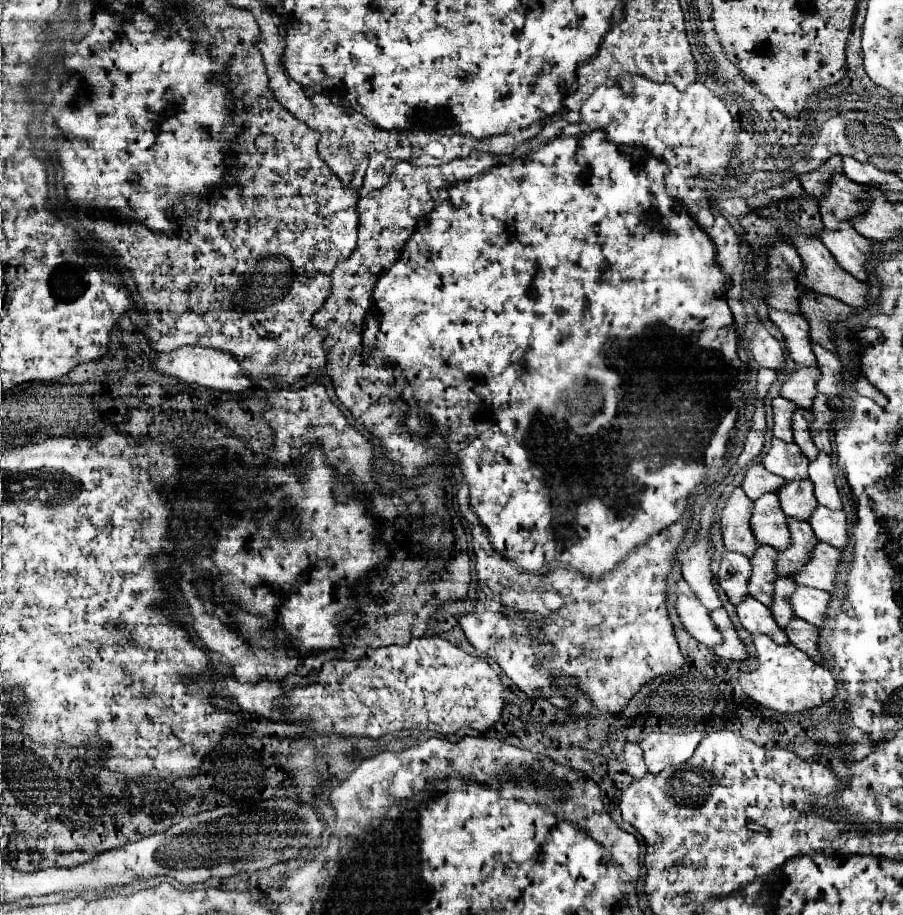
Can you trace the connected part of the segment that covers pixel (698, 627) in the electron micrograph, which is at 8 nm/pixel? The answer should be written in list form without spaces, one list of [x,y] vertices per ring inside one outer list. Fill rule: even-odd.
[[[684,580],[678,582],[678,616],[690,636],[694,636],[698,642],[706,644],[710,650],[714,650],[716,644],[722,644],[724,638],[720,636],[720,630],[716,624],[712,624],[710,612],[700,604],[698,596],[688,588]]]

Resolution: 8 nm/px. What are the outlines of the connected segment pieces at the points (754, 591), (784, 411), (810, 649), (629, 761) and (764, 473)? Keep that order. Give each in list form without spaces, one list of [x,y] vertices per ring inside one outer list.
[[[760,544],[756,554],[750,558],[752,578],[750,578],[750,596],[754,596],[762,604],[772,604],[772,580],[776,580],[778,572],[772,568],[772,560],[776,560],[776,550]]]
[[[782,396],[774,398],[772,402],[772,410],[774,410],[774,436],[784,440],[784,442],[792,442],[792,408],[798,408],[796,404],[792,404],[790,400],[784,400]]]
[[[792,618],[784,632],[786,632],[786,636],[790,638],[790,642],[796,648],[800,648],[808,656],[812,656],[812,660],[824,664],[824,658],[822,658],[822,652],[820,652],[820,646],[818,646],[818,634],[820,634],[820,630],[816,626],[808,624],[806,620]]]
[[[626,744],[624,748],[624,764],[626,764],[626,772],[634,778],[644,778],[646,776],[646,766],[642,760],[642,752],[638,744]]]
[[[754,464],[748,468],[742,490],[750,500],[758,500],[764,496],[764,492],[778,492],[786,484],[784,478],[768,472],[762,464]]]

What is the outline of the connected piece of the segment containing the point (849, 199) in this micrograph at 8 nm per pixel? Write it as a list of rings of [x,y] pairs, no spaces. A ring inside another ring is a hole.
[[[842,174],[832,178],[828,194],[820,198],[820,214],[826,228],[840,228],[840,224],[848,222],[848,216],[856,216],[856,212],[864,212],[864,208],[868,208],[868,204],[864,204],[864,196],[860,196],[860,188],[860,184]]]

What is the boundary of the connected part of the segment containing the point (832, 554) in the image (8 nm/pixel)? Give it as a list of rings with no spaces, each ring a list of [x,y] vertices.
[[[818,542],[816,548],[812,550],[810,562],[802,566],[798,574],[794,574],[794,580],[810,588],[832,592],[836,586],[836,574],[840,562],[842,562],[842,552],[838,548],[826,542]]]

